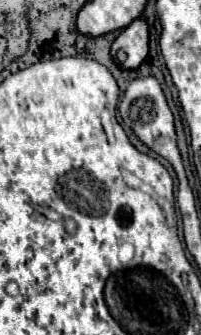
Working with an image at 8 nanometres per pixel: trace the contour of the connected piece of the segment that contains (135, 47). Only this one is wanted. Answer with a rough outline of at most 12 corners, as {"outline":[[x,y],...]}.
{"outline":[[133,20],[113,42],[113,58],[137,68],[149,54],[149,26]]}

